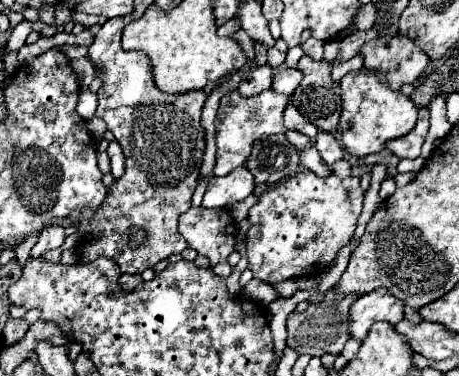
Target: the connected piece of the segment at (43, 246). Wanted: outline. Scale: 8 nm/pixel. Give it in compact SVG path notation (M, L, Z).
M48 226L40 232L40 238L36 242L36 246L32 248L30 256L32 258L40 258L42 254L46 254L48 250L54 250L54 248L60 248L64 244L64 228L62 226Z

